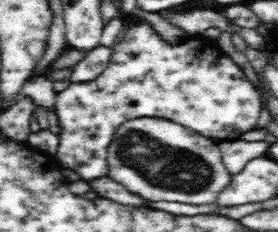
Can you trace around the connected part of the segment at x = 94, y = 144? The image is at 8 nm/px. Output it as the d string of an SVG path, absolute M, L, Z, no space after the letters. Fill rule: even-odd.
M143 22L141 25L133 26L128 29L128 31L122 32L119 36L118 41L111 49L110 59L107 63L106 69L94 80L89 82L72 82L66 89L57 92L55 97L55 113L58 115L58 125L61 127L60 133L57 135L59 137L59 144L57 149L57 159L63 168L70 169L78 175L80 179L90 181L98 178L108 177L108 159L107 151L110 147L110 143L114 141L115 131L118 127L122 126L124 122L131 121L131 119L136 118L164 118L174 123L183 125L190 130L194 130L199 134L202 134L207 138L217 138L221 140L238 140L242 133L246 131L254 130L256 128L256 121L260 117L260 109L262 109L262 101L260 101L260 95L256 91L256 87L244 77L242 69L238 65L234 65L230 61L230 57L224 57L225 53L222 53L218 49L217 45L214 45L214 41L208 37L204 37L202 34L190 34L190 39L180 43L180 45L168 45L164 43L156 33L154 29L146 23Z

